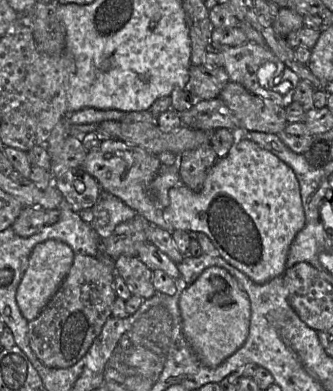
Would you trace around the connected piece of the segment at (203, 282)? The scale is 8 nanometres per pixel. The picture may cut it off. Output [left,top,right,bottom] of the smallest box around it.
[179,266,251,367]

